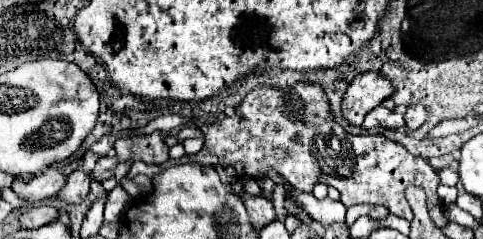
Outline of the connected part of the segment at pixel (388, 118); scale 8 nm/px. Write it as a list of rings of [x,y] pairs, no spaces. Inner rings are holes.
[[[377,106],[371,112],[367,112],[363,128],[375,128],[375,126],[383,126],[383,128],[391,128],[397,130],[399,126],[405,124],[405,118],[385,106]]]

